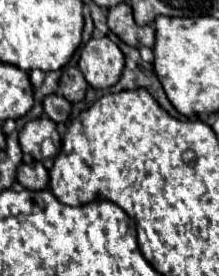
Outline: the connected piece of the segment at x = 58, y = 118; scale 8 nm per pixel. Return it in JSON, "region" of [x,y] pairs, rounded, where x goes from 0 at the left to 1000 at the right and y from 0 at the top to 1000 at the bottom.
{"region":[[[219,344],[201,359],[201,409],[247,438],[247,446],[292,446],[320,417],[320,373],[283,344]]]}

